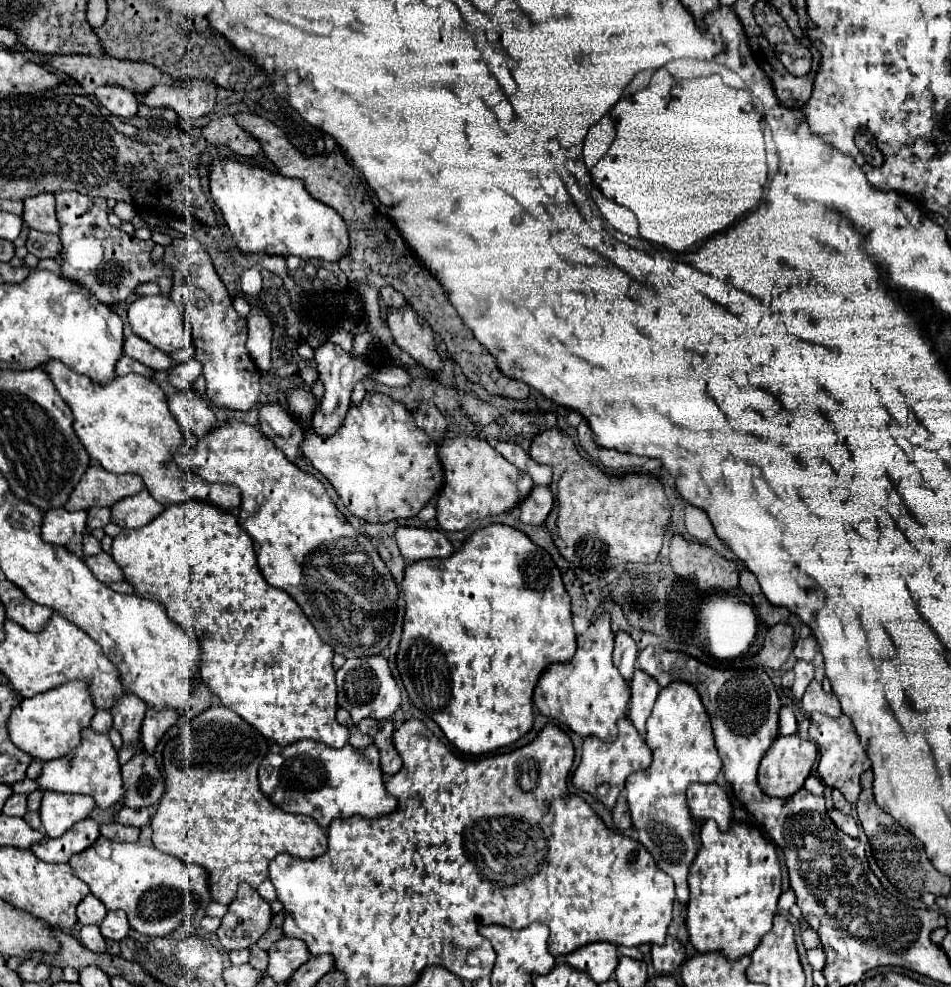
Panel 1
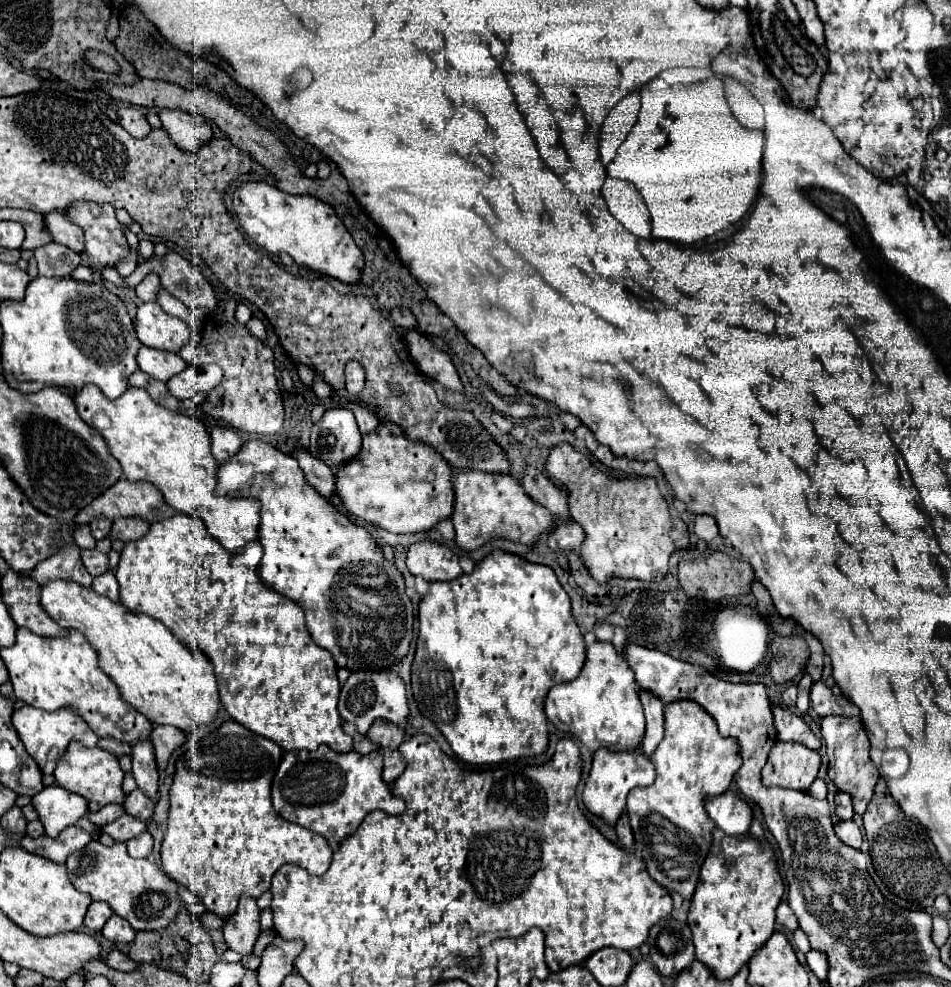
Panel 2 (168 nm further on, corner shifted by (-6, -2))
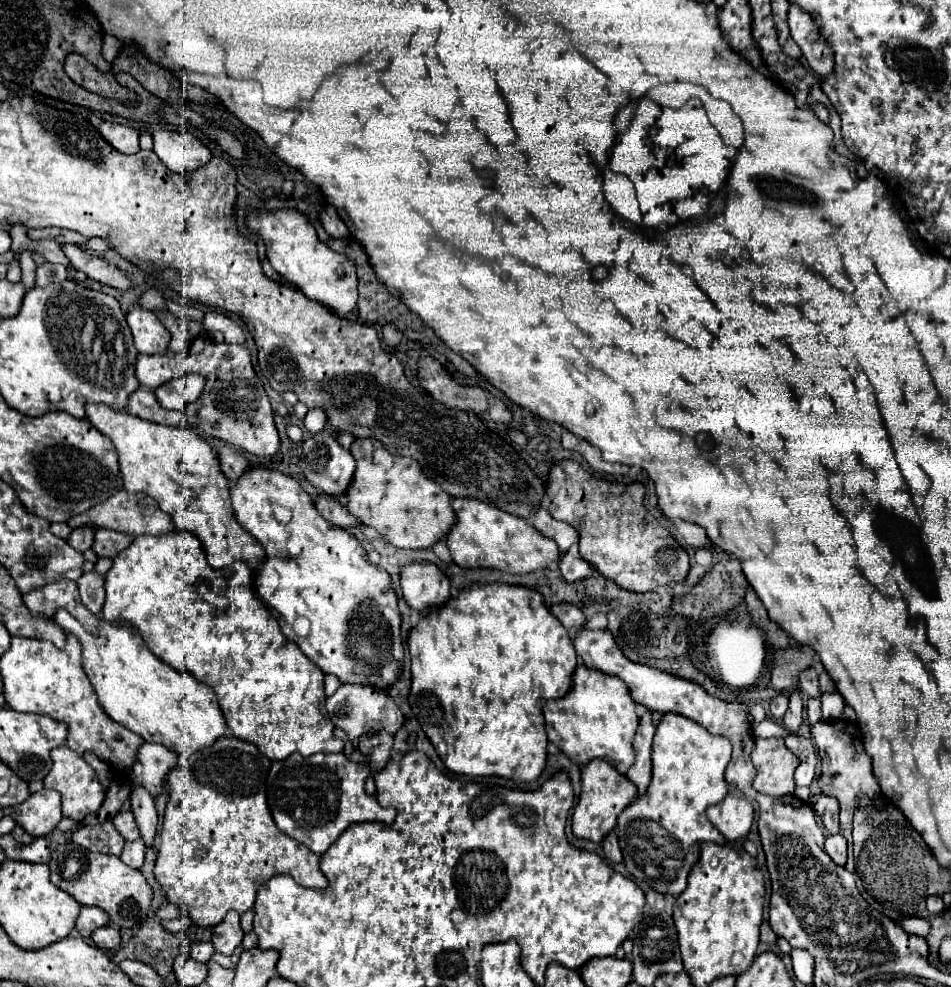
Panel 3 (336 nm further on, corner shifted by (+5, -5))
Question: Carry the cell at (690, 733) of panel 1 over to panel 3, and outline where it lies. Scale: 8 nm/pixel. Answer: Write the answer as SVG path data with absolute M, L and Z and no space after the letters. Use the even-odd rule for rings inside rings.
M668 712L662 716L652 748L652 784L642 798L622 810L616 826L624 866L632 878L656 892L678 896L686 888L686 878L696 864L700 842L726 844L706 818L706 808L722 802L728 794L724 770L730 754L732 744L726 738L708 734L700 724L680 714ZM654 826L668 834L654 834Z

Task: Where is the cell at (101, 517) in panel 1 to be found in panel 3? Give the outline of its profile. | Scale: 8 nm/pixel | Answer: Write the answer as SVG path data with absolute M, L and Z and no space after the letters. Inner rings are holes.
M88 526L76 528L76 530L72 530L72 534L68 536L66 542L68 542L74 550L78 550L78 552L86 552L86 550L90 550L92 544L94 544L94 530L88 528Z

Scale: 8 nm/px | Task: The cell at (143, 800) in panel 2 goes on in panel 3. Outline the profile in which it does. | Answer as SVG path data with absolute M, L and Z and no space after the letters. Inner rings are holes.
M124 812L124 814L116 814L112 818L116 830L122 834L124 840L136 840L140 838L140 830L136 826L136 820L132 818L132 812Z

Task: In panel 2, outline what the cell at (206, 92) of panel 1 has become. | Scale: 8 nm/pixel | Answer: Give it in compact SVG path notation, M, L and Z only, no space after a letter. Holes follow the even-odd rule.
M157 109L157 115L163 127L169 131L171 139L185 151L199 151L211 137L211 125L205 117L191 115L189 111L179 109Z

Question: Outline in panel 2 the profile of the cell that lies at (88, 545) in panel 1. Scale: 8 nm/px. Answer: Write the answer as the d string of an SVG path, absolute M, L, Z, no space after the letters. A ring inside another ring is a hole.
M77 525L75 531L73 531L73 539L75 539L75 543L77 543L81 549L93 549L95 543L97 543L97 541L93 539L93 535L91 535L89 525Z

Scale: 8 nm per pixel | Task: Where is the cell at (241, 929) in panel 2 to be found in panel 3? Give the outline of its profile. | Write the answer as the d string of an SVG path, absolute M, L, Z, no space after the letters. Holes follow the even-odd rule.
M228 912L224 916L224 920L212 928L212 938L210 942L214 944L214 950L226 956L232 956L234 948L242 942L242 928L240 928L240 914L236 912Z

